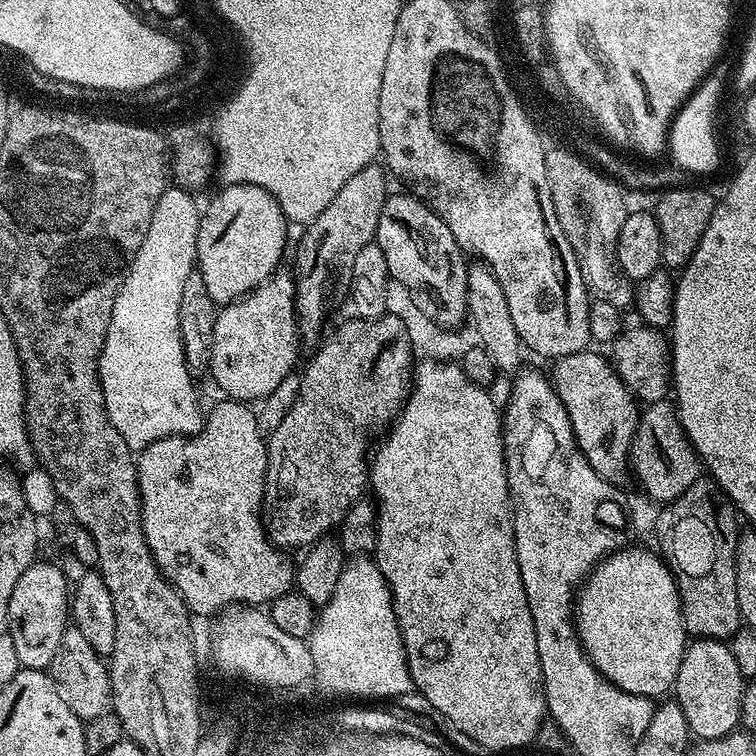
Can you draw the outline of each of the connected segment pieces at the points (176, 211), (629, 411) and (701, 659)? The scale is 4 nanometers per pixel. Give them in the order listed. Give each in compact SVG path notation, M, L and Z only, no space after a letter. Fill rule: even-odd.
M179 186L165 188L163 194L158 198L158 206L154 206L154 214L150 218L150 230L146 230L146 238L142 238L142 246L138 246L136 255L132 258L132 266L128 269L127 276L124 277L124 284L116 295L110 326L106 334L106 342L102 346L102 354L100 355L100 385L104 391L108 421L112 423L114 430L118 430L118 434L122 434L126 446L130 446L133 450L143 450L146 446L150 446L162 438L196 436L204 428L206 416L202 408L200 412L200 404L196 401L196 388L192 385L194 376L189 372L187 362L184 360L183 342L180 340L178 322L178 306L181 305L182 284L185 282L187 275L197 267L196 239L198 238L202 212L199 207L196 209L195 198L197 197L191 191L187 191Z
M593 350L564 356L551 365L550 379L574 430L576 445L582 450L586 462L609 482L617 482L630 472L630 453L636 424L641 409L632 391L612 366L607 355L599 356ZM637 407L637 408L636 408Z
M696 638L685 647L682 666L674 685L674 700L679 704L682 714L686 714L688 731L696 740L720 740L737 731L745 683L746 678L738 670L738 662L734 662L732 649L725 641Z

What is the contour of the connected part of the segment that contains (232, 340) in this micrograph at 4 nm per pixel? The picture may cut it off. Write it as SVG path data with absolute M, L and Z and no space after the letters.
M277 270L268 279L239 300L223 305L216 313L214 322L212 354L208 368L212 380L221 388L229 400L253 402L264 400L271 392L276 392L284 384L284 379L296 364L296 354L302 345L302 337L296 322L296 277L291 271Z

